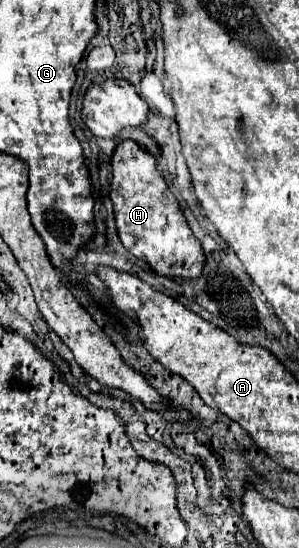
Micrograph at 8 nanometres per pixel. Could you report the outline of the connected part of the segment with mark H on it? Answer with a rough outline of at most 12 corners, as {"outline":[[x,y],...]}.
{"outline":[[114,151],[118,237],[168,279],[198,279],[206,255],[154,155]]}

